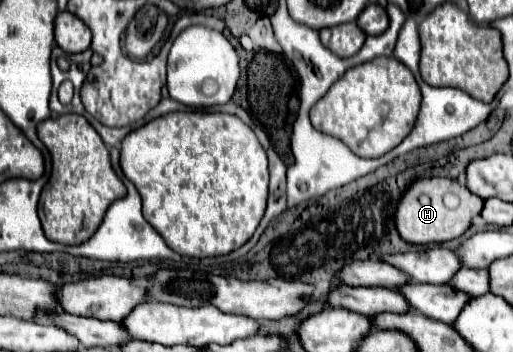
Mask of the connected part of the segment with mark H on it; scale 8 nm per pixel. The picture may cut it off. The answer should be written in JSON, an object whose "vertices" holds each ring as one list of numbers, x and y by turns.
{"vertices":[[433,177,433,179,419,179,415,181,409,191,403,195,399,209,395,213,397,229,401,237,409,243,443,243,451,241,455,237,461,237,469,227,475,215,481,213,483,199,473,195,465,185,453,181,453,179,443,179,443,177]]}

